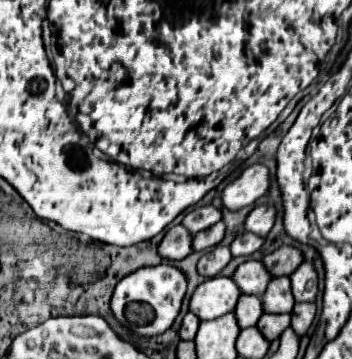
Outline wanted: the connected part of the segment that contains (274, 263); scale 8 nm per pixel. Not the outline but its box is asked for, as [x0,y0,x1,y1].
[262,246,302,276]

